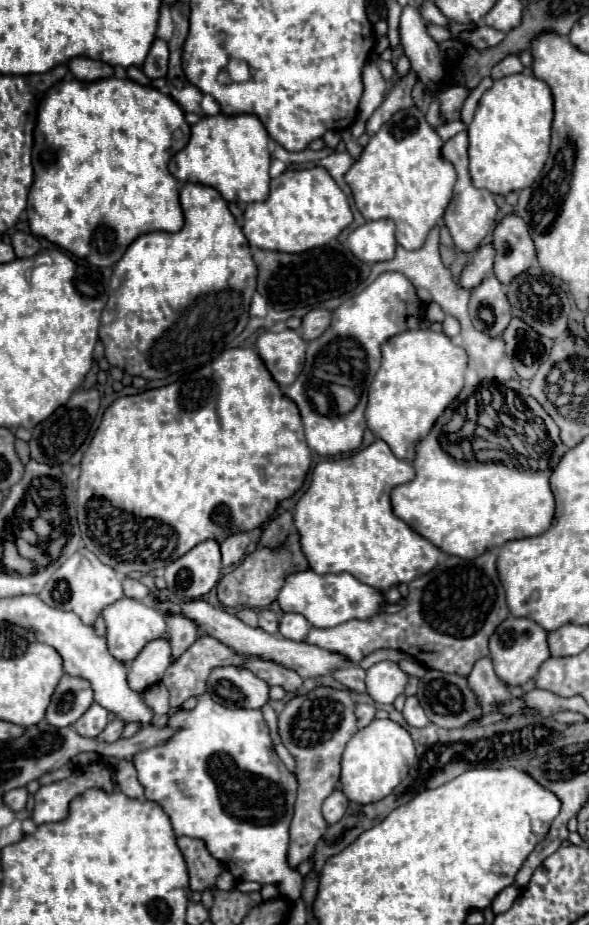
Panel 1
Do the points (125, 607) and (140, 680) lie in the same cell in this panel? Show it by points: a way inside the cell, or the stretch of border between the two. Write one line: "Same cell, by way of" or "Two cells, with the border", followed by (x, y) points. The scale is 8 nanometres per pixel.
Two cells, with the border (129, 663), (138, 656), (148, 642), (158, 638), (169, 637)

